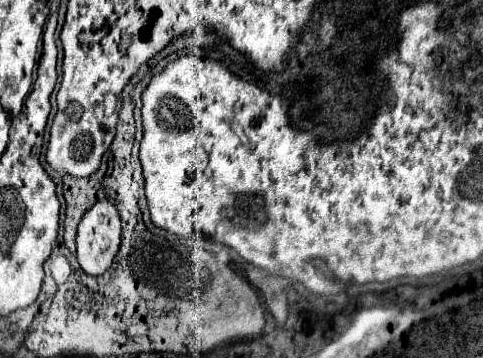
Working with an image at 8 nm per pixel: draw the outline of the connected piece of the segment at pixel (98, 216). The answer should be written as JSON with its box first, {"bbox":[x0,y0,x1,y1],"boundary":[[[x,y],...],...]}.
{"bbox":[76,202,120,276],"boundary":[[[96,202],[78,225],[76,248],[82,270],[90,276],[104,274],[120,246],[120,218],[112,202]]]}

